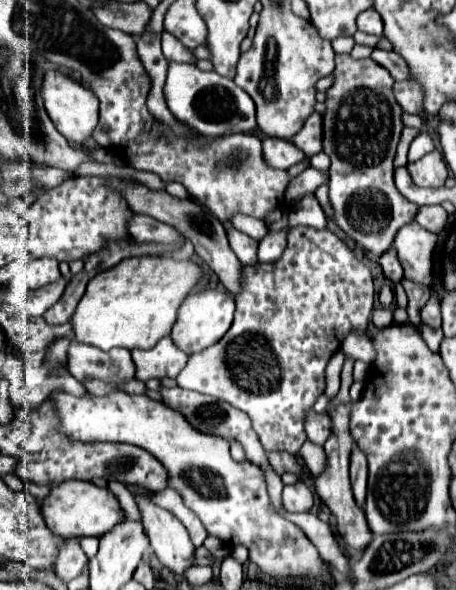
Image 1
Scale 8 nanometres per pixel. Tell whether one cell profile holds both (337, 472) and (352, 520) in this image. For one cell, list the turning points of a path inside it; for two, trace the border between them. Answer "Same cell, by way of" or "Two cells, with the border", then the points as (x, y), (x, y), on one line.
Same cell, by way of (341, 512)

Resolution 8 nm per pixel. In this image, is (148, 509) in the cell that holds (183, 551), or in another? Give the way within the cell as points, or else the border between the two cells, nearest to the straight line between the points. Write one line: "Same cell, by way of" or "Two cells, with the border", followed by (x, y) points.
Same cell, by way of (161, 527)

